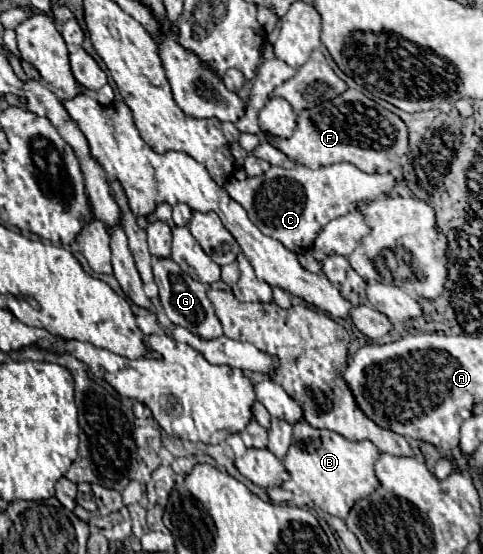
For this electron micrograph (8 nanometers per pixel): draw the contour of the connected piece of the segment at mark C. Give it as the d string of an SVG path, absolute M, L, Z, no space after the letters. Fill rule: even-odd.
M348 162L320 166L316 170L306 166L294 166L290 170L272 166L268 172L242 182L232 176L226 180L224 188L248 212L248 218L262 234L276 238L290 252L302 254L312 246L318 230L322 230L326 222L352 212L354 202L390 194L394 188L394 176L366 174Z

